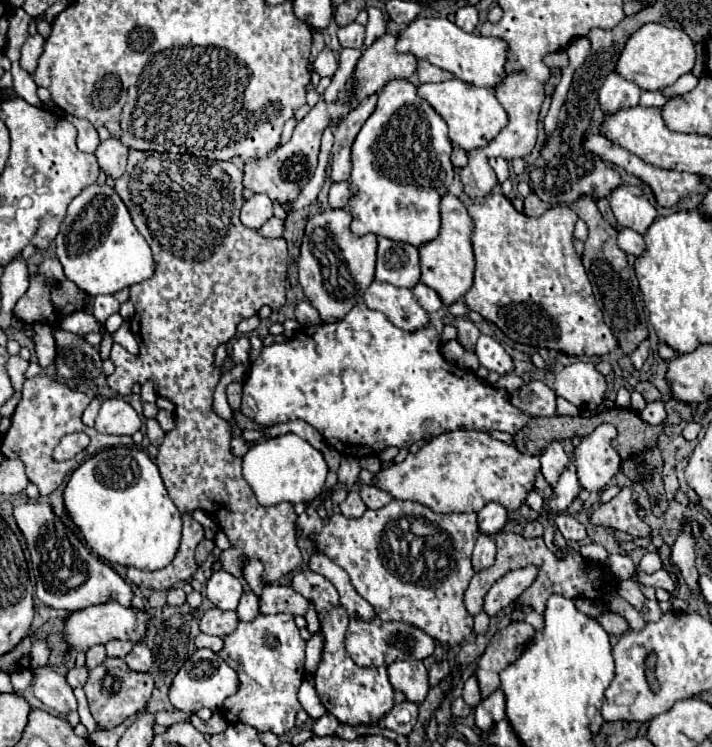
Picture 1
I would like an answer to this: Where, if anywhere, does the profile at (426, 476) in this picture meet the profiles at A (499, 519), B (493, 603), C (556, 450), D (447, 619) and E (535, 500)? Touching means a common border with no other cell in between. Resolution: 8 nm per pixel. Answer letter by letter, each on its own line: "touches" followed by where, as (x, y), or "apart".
A: touches (495, 502)
B: apart
C: touches (540, 463)
D: touches (434, 510)
E: touches (527, 494)

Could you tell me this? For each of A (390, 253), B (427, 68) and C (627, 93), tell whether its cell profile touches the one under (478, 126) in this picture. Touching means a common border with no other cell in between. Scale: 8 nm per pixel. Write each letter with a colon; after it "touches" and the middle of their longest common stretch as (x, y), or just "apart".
A: apart
B: touches (435, 82)
C: apart

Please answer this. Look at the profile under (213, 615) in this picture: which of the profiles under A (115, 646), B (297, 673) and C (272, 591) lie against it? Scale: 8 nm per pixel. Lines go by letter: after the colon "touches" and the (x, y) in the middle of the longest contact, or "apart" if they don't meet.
A: apart
B: touches (231, 632)
C: apart

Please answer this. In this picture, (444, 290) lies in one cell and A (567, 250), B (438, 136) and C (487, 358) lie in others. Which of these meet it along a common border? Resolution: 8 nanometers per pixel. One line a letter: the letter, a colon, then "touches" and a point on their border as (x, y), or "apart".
A: touches (472, 251)
B: touches (440, 221)
C: apart

